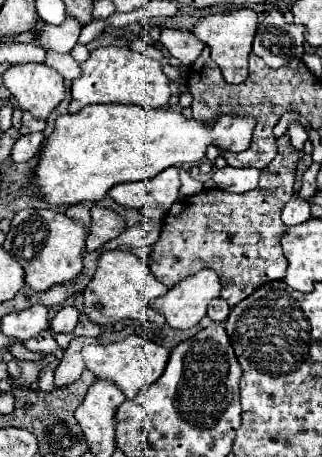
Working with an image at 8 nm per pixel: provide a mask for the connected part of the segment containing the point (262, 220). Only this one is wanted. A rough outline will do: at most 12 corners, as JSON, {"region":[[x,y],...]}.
{"region":[[286,184],[204,190],[164,214],[146,264],[202,268],[236,306],[284,280]]}

